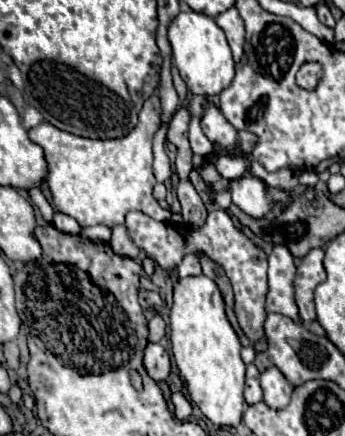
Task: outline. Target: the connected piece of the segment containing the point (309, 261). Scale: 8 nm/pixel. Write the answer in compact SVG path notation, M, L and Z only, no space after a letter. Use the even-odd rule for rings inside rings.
M310 250L304 258L302 264L296 270L294 278L294 296L296 296L296 306L300 312L302 324L310 324L316 320L316 310L314 310L314 288L326 280L326 270L322 266L324 252L322 250Z

